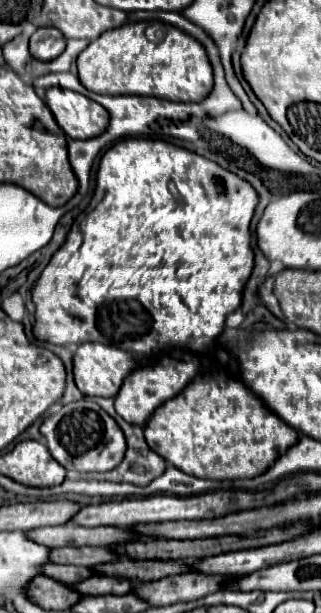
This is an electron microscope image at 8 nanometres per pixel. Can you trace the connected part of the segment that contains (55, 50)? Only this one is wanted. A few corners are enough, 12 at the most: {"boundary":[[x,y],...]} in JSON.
{"boundary":[[55,26],[31,34],[29,50],[37,60],[63,52],[65,36]]}

